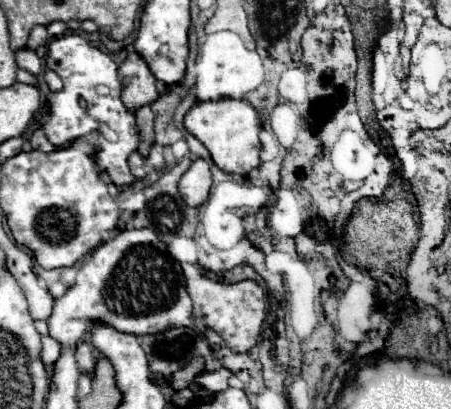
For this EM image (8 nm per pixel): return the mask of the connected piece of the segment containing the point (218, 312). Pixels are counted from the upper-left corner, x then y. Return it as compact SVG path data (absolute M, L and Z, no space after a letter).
M182 264L186 276L186 290L194 302L194 316L200 316L206 326L216 330L230 346L232 352L248 352L260 338L260 326L266 316L266 296L264 290L246 280L242 284L218 284L204 276L204 272L194 264Z

